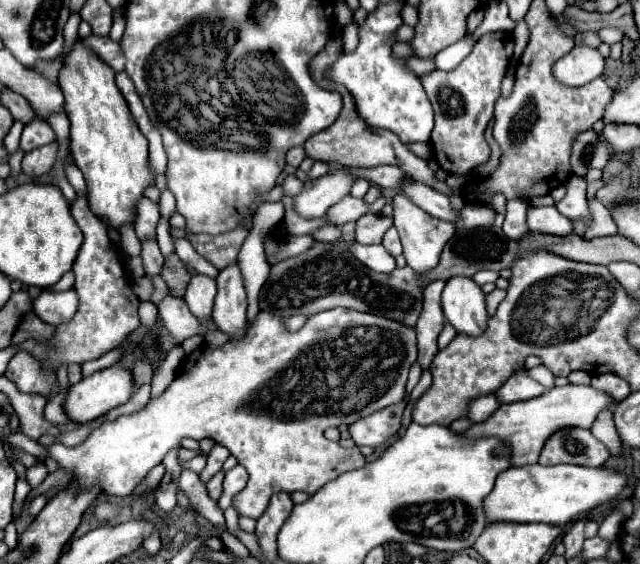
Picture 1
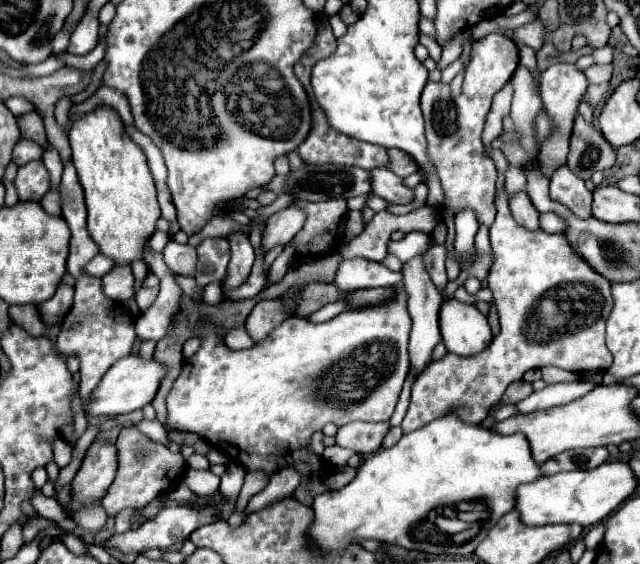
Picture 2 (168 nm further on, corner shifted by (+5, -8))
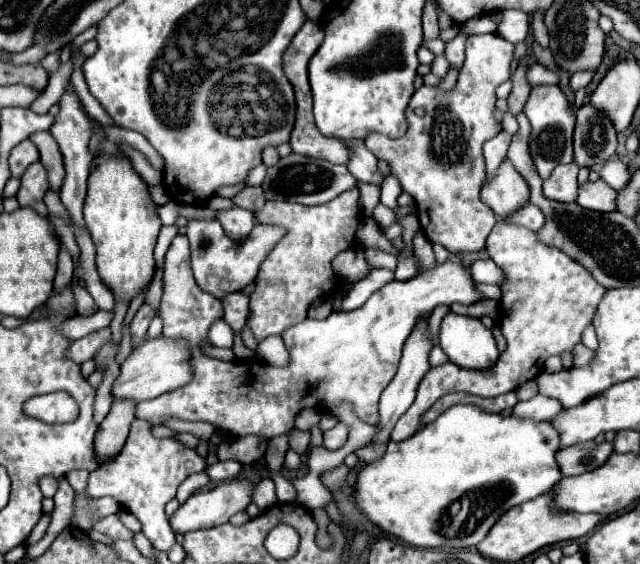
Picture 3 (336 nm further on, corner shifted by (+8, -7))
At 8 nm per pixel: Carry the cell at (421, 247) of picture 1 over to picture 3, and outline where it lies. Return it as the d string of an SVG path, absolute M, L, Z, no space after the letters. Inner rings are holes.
M423 321L423 323L419 323L419 327L415 327L415 331L411 333L411 337L407 339L407 343L403 347L403 357L401 357L401 363L399 363L397 375L393 377L393 381L387 385L387 389L381 395L381 401L379 401L379 415L381 415L381 419L379 419L379 433L375 435L373 441L389 441L391 427L397 423L397 419L413 403L417 385L423 379L423 375L429 371L429 367L431 367L429 365L429 353L431 353L431 349L433 349L433 339L431 339L427 321Z

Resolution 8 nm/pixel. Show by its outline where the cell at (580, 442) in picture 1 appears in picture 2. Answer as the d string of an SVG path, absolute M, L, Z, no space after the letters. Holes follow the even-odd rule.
M604 446L598 448L580 448L566 450L542 464L544 474L558 474L566 470L594 470L608 460L608 450Z

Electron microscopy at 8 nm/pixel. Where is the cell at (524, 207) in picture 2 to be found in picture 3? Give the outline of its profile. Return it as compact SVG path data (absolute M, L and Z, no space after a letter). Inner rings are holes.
M505 159L493 181L485 181L481 199L493 209L497 217L509 217L529 201L529 187L525 179Z

